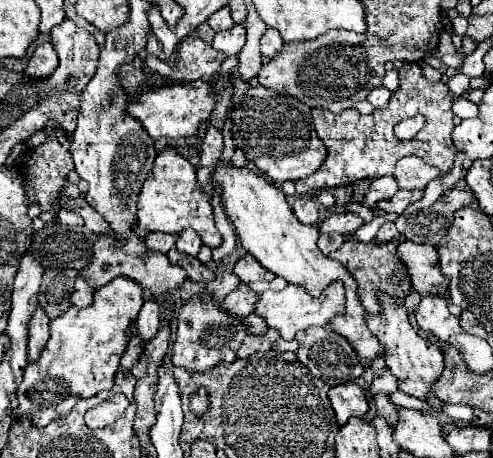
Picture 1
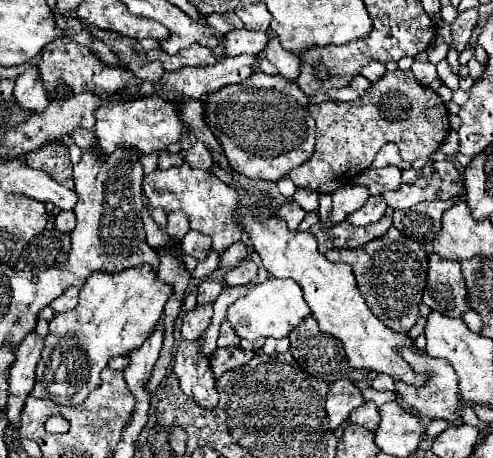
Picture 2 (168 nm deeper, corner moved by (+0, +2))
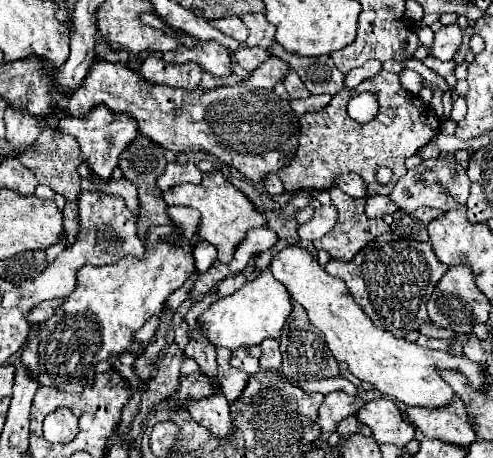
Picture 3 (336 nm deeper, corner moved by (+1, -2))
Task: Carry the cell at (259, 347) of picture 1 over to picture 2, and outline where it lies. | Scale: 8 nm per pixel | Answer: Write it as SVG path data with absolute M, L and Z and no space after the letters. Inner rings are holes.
M217 348L209 358L209 366L215 374L215 380L219 380L225 372L243 366L253 356L253 352L243 352L241 348Z

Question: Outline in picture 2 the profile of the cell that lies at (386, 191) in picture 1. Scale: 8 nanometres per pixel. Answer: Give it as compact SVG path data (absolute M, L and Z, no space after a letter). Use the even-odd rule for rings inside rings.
M343 186L343 188L335 190L331 196L333 196L333 206L331 206L329 220L327 222L319 220L317 224L313 224L309 228L309 232L317 234L323 228L331 228L331 226L343 222L349 214L353 214L357 208L361 208L361 204L365 204L365 200L369 198L369 192L367 192L367 188L359 188L359 186L353 186L353 188Z

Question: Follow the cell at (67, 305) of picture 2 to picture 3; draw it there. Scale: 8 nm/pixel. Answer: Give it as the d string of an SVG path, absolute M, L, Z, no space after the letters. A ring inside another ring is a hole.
M48 300L48 302L42 302L42 304L38 304L36 308L32 308L32 312L30 312L30 316L28 316L30 324L44 322L44 320L52 318L52 314L56 312L56 308L58 308L60 304L64 304L64 300Z

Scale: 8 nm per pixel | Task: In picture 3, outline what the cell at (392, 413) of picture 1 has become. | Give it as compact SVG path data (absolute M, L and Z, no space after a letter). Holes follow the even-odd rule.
M348 416L348 418L344 418L338 424L338 434L340 436L348 436L352 432L364 432L364 434L368 434L368 428L362 428L360 426L360 420L356 420L356 416Z

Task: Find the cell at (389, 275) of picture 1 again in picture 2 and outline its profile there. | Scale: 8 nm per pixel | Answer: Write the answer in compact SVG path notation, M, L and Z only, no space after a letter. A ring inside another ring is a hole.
M389 228L385 236L367 242L361 248L341 248L329 250L325 254L331 262L351 264L357 286L367 300L367 306L395 332L409 332L419 318L419 302L427 284L427 262L429 252L417 240L403 236L397 228Z

